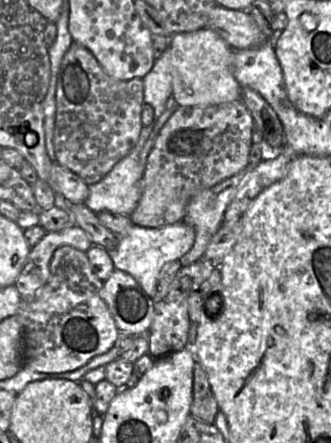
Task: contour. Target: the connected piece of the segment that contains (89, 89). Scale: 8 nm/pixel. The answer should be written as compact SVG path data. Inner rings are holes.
M72 42L64 54L56 82L56 115L53 146L56 161L79 176L88 186L102 180L136 145L142 129L144 104L141 78L120 81L110 77L93 54L84 46Z

